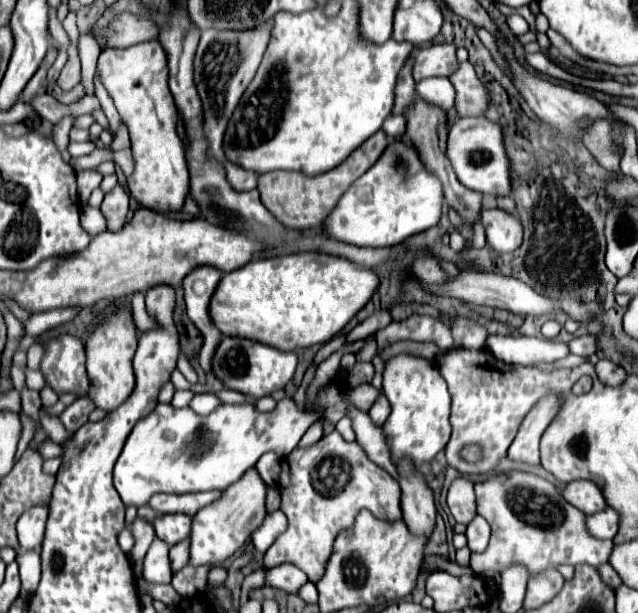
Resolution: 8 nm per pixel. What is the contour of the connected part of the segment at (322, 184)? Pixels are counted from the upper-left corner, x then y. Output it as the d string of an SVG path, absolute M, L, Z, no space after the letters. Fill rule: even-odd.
M379 130L377 134L373 134L373 138L363 142L363 146L359 146L359 150L355 150L343 164L339 164L337 168L333 168L329 172L323 172L317 176L307 176L301 172L287 172L287 170L285 172L273 170L273 172L261 174L259 186L257 186L257 190L261 194L261 202L287 228L293 228L293 230L319 228L319 226L323 226L329 212L337 206L343 192L379 160L385 146L387 146L387 136Z

